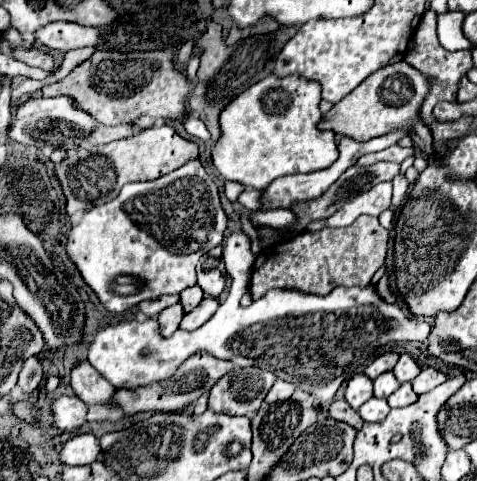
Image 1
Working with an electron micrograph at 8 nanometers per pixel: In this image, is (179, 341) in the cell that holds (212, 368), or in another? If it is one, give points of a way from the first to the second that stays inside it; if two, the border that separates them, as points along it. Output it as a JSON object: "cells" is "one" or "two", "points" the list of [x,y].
{"cells":"two","points":[[147,385],[170,381],[174,378],[175,373],[178,372],[179,367],[189,357],[200,352],[210,353],[217,359],[232,361],[236,366]]}

